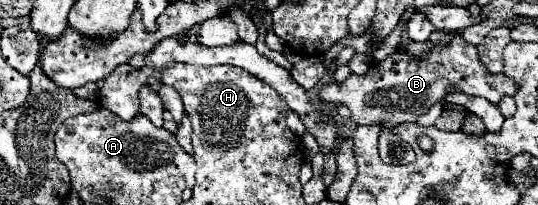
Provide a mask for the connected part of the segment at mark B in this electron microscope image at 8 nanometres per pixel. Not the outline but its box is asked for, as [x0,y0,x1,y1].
[318,36,516,144]

